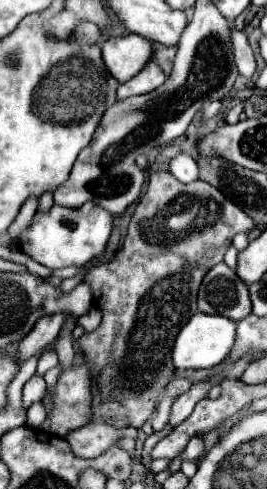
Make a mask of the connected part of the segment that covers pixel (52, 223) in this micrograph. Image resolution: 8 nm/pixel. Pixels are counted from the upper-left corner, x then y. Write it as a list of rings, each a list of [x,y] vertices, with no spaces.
[[[53,204],[49,212],[35,212],[31,224],[19,238],[19,248],[23,254],[31,256],[35,262],[47,268],[65,268],[65,266],[83,266],[91,258],[99,256],[111,236],[111,212],[99,204],[83,204],[81,208],[65,208]]]

